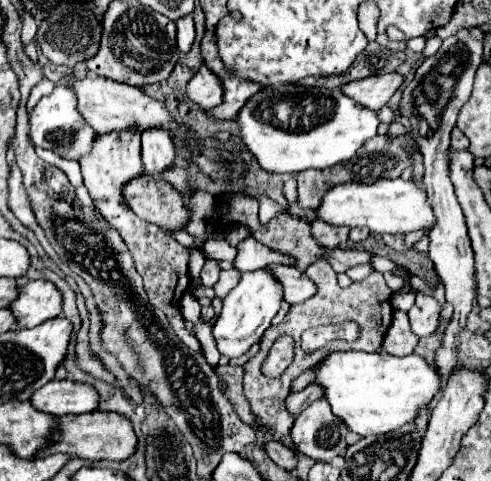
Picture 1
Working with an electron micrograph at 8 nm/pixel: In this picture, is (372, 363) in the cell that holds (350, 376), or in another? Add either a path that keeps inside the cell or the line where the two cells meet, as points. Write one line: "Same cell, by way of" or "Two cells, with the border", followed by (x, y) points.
Same cell, by way of (361, 372)

